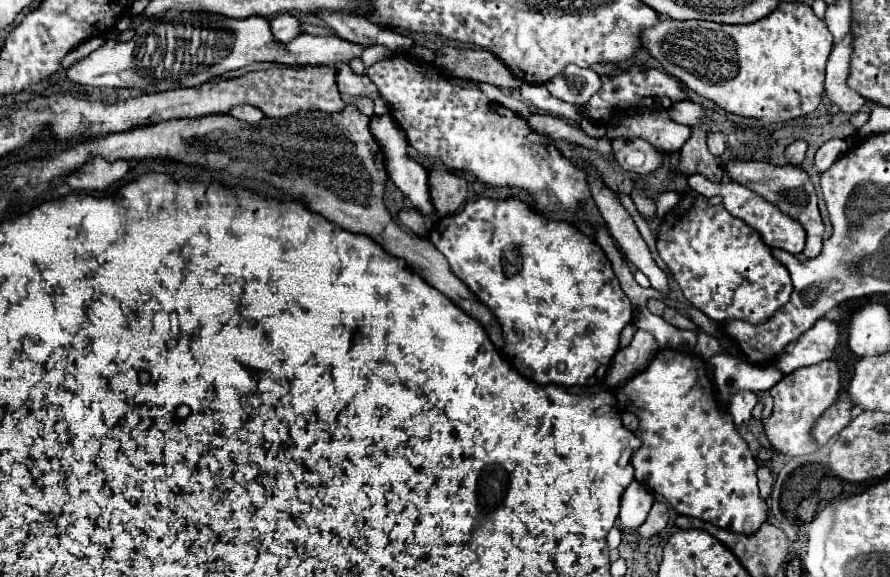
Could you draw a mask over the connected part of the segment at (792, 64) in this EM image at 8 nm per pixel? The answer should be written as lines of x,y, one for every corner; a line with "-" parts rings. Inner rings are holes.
782,3
774,13
750,25
720,25
710,21
672,21
664,19
642,29
640,45
688,89
714,101
724,111
754,117
766,123
778,123
812,113
822,99
824,67
832,53
834,41
826,23
820,21
804,3

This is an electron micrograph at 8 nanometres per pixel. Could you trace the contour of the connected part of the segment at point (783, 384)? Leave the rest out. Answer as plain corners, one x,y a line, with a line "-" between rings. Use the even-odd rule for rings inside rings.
832,359
784,375
784,379
770,389
774,409
772,415
764,421
764,435
768,437
772,447
790,457
814,453
818,445
816,439
812,437
812,427
816,419
838,399
840,389
842,389
840,367

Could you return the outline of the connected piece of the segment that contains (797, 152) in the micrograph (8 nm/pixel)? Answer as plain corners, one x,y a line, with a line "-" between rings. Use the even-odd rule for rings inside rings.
794,141
794,143
786,149
786,159
788,159
790,163
798,165
798,163
802,163
806,149
808,149
808,143
806,143
806,141

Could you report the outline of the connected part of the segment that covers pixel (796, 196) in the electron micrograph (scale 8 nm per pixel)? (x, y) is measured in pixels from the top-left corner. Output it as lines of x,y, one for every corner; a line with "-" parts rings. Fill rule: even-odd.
730,161
728,163
728,173
730,177
756,191
758,195
762,195
766,201
774,203
776,207
780,207
786,215
790,215
792,219
796,219
798,223
804,225
808,239
806,239
806,249
804,249
804,257
814,259
818,257
818,253
822,251
822,239
824,239
824,223
818,211
818,197
814,191
814,185
810,181
810,177
806,175
806,171
796,169
796,167
778,167
778,165
770,165
770,163
756,163
756,161

